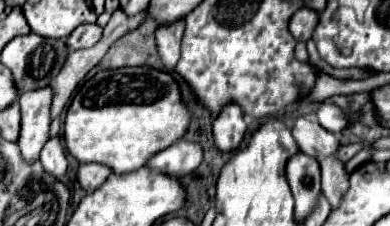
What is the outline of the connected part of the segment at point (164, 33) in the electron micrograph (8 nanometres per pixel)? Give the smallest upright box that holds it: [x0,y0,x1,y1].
[155,18,185,70]

